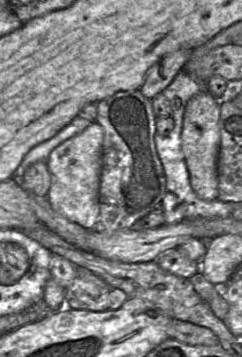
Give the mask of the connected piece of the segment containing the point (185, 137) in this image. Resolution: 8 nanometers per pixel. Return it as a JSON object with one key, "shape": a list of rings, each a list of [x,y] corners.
{"shape":[[[207,89],[194,95],[186,104],[181,133],[182,152],[189,171],[190,184],[197,196],[204,200],[218,197],[217,160],[220,148],[220,99]]]}

